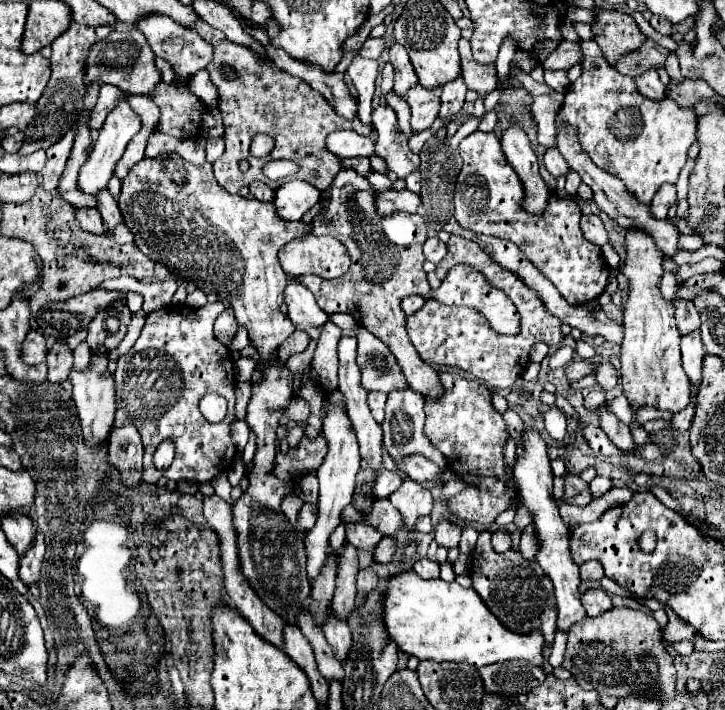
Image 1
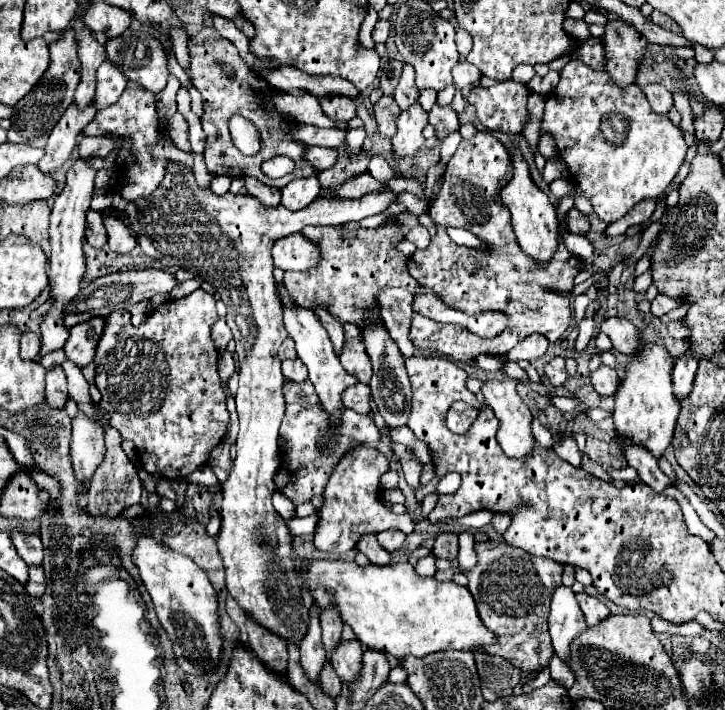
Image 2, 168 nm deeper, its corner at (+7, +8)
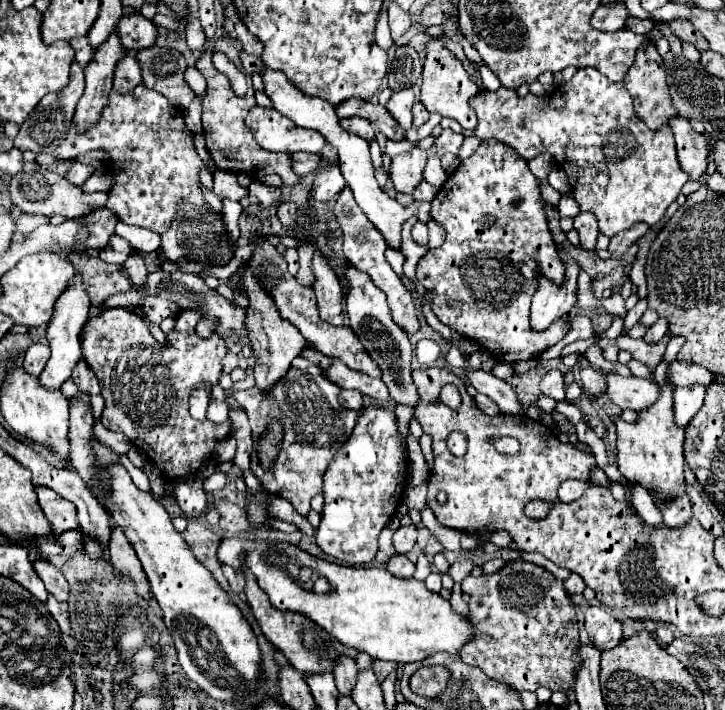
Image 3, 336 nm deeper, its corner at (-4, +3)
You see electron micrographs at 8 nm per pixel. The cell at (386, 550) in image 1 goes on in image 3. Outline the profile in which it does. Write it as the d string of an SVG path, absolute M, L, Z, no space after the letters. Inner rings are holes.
M410 524L410 526L400 526L396 532L394 532L394 548L398 554L406 554L414 548L416 544L416 526Z

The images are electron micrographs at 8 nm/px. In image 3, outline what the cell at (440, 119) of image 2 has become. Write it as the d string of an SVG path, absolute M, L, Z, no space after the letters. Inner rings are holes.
M442 130L442 134L434 140L436 156L442 156L446 152L458 154L460 152L460 146L462 146L462 140L464 140L462 134L454 134L452 130Z

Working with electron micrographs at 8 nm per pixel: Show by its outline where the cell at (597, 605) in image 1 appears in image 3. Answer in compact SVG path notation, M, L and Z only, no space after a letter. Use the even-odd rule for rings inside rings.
M590 606L586 610L584 626L590 642L600 650L614 648L622 640L622 624L602 606Z

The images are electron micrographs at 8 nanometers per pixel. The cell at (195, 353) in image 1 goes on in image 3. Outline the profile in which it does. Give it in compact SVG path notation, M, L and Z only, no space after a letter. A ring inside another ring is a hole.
M108 308L90 316L80 334L82 358L102 386L102 426L126 434L168 478L194 476L216 444L230 434L230 422L198 422L188 412L190 392L200 382L218 382L222 358L228 352L220 336L202 340L196 334L194 328L200 318L198 312L182 310L176 316L174 330L168 334L168 348L162 348L154 340L136 312L124 308Z

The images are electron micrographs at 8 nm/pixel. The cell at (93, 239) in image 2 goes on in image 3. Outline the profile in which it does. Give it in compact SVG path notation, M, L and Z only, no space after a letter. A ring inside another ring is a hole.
M112 236L112 240L108 242L108 248L100 250L100 258L108 264L118 264L122 266L126 262L126 258L134 252L134 248L130 246L130 242L126 242L120 236Z

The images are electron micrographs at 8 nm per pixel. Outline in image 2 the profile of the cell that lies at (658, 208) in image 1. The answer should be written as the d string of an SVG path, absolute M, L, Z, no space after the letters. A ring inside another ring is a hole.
M645 199L645 203L637 203L637 207L629 209L617 223L611 223L607 227L607 235L615 237L615 235L623 235L631 225L639 225L643 221L647 221L655 211L655 199Z

